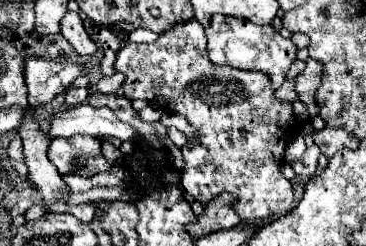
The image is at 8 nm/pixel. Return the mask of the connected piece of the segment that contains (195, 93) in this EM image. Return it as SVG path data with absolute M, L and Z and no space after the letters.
M195 19L179 23L173 29L161 33L157 43L127 43L117 53L115 71L125 75L125 83L121 87L125 97L145 99L155 109L161 109L165 113L179 113L193 127L197 127L197 135L181 147L185 165L180 174L180 182L183 189L193 195L193 199L215 199L223 191L227 191L235 197L233 209L243 223L265 223L271 217L281 217L293 209L293 183L283 177L281 163L283 151L289 143L289 135L297 131L297 121L293 117L291 103L275 99L269 77L265 77L265 73L213 65L207 57L203 27Z

